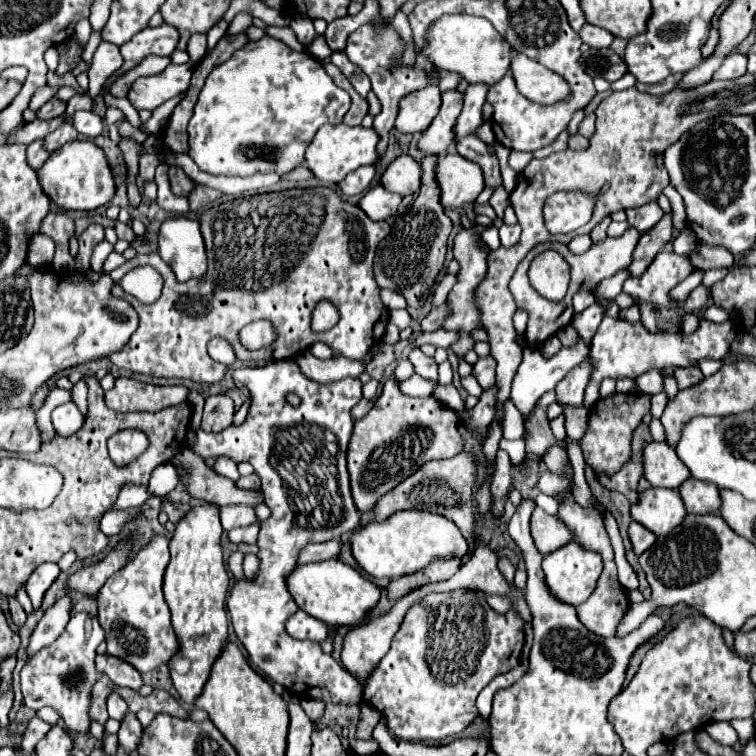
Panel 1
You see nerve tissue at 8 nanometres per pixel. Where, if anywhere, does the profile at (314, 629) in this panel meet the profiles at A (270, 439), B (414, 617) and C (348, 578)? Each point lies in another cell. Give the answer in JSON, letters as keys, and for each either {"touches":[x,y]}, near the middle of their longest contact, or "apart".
{"A":{"touches":[291,635]},"B":"apart","C":{"touches":[314,617]}}

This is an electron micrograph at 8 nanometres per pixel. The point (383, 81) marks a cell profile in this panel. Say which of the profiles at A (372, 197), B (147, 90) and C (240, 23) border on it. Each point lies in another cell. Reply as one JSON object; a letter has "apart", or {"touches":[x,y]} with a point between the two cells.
{"A":"apart","B":"apart","C":"apart"}

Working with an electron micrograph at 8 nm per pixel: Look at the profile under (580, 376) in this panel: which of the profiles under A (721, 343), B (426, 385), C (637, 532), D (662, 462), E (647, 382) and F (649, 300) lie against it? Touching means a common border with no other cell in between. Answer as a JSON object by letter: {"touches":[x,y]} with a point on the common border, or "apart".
{"A":{"touches":[587,381]},"B":"apart","C":"apart","D":"apart","E":"apart","F":"apart"}

